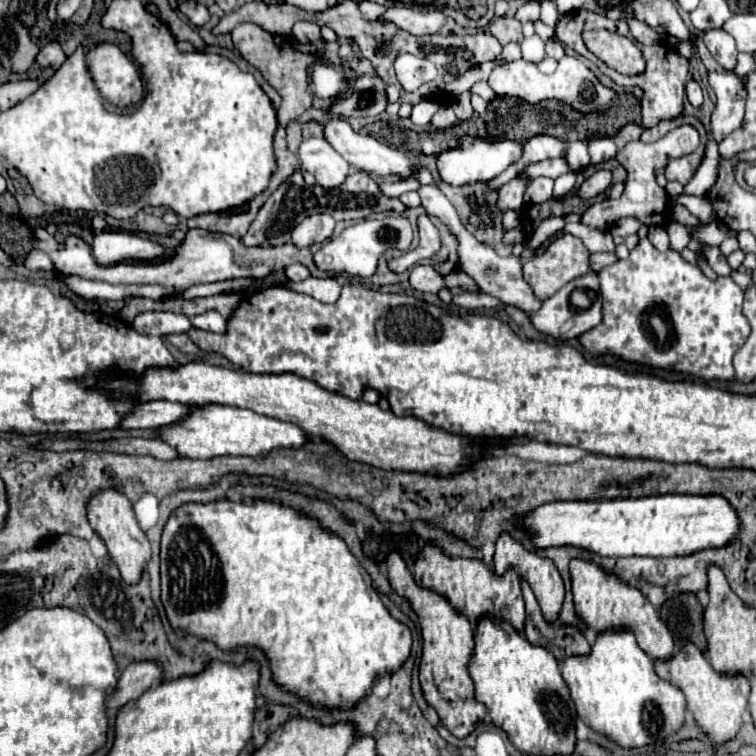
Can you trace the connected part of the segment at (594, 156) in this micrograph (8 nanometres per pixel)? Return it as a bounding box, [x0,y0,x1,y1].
[588,137,616,165]

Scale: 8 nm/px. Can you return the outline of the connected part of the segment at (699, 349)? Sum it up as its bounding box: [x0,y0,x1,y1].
[580,239,750,381]

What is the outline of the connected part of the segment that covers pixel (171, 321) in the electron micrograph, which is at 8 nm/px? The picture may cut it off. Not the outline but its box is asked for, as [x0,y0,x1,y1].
[132,311,192,337]

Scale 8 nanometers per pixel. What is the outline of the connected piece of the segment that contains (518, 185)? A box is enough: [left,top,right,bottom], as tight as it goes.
[496,177,528,213]

